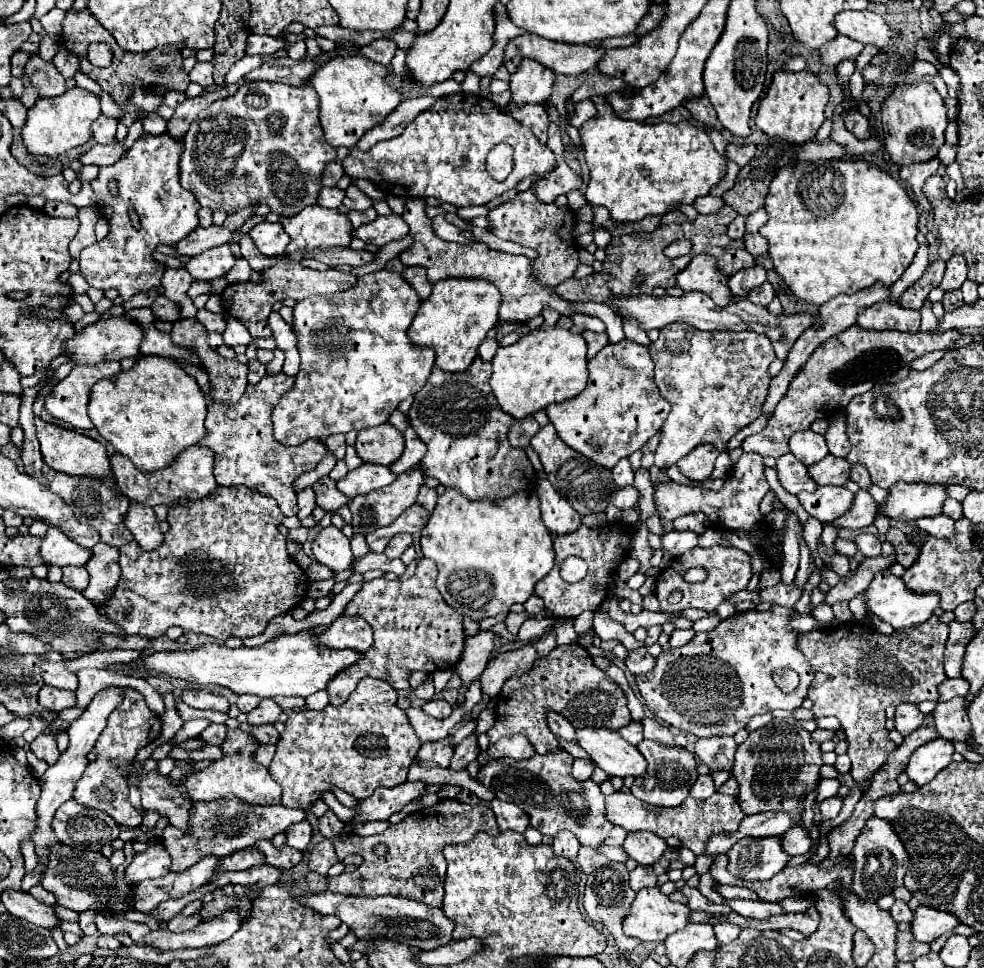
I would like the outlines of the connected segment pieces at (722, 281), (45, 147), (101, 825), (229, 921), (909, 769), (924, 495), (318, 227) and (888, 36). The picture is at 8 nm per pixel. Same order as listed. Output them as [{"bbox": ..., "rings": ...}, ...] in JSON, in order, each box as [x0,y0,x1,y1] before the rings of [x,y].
[{"bbox":[677,255,731,307],"rings":[[[697,255],[691,263],[679,271],[677,285],[683,291],[703,291],[707,293],[719,307],[731,303],[731,291],[727,287],[727,277],[719,273],[715,259],[709,255]]]},{"bbox":[21,87,101,155],"rings":[[[73,87],[59,97],[43,97],[27,111],[27,123],[21,129],[21,137],[29,153],[35,155],[61,155],[77,145],[83,145],[91,137],[91,123],[101,115],[99,97],[87,89]]]},{"bbox":[51,799,119,853],"rings":[[[75,799],[65,801],[57,809],[51,825],[61,843],[83,851],[99,853],[119,837],[119,829],[111,815],[99,809],[87,809]]]},{"bbox":[137,907,241,949],"rings":[[[231,907],[223,911],[219,917],[211,917],[211,921],[201,921],[191,931],[171,933],[171,931],[151,931],[143,943],[137,945],[153,945],[157,949],[193,949],[217,945],[229,939],[241,927],[239,907]]]},{"bbox":[905,737,955,787],"rings":[[[937,737],[935,741],[929,741],[913,751],[905,767],[905,773],[909,775],[911,781],[915,781],[921,787],[953,761],[953,753],[955,753],[953,741]]]},{"bbox":[879,481,947,521],"rings":[[[899,481],[895,487],[891,487],[889,501],[885,505],[879,505],[879,511],[889,519],[915,521],[921,517],[941,515],[945,499],[947,485]]]},{"bbox":[281,205,351,253],"rings":[[[311,205],[303,213],[281,221],[285,233],[291,237],[285,253],[299,249],[331,249],[331,247],[349,247],[351,241],[351,223],[337,209],[325,209]]]},{"bbox":[835,11,899,49],"rings":[[[843,11],[835,17],[835,27],[841,35],[847,35],[865,45],[879,49],[887,47],[899,33],[885,23],[885,19],[873,11]]]}]

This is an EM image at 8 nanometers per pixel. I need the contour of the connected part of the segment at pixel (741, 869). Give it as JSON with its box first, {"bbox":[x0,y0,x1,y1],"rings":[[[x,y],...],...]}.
{"bbox":[729,837,789,881],"rings":[[[763,837],[763,839],[741,839],[737,841],[729,855],[729,873],[745,881],[767,881],[779,869],[789,863],[789,855],[783,853],[781,837]]]}

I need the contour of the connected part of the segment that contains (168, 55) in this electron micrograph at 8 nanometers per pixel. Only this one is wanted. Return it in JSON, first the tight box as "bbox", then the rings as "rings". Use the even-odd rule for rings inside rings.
{"bbox":[71,21,189,103],"rings":[[[95,21],[95,37],[91,37],[89,35],[89,39],[87,39],[87,43],[85,43],[85,33],[81,33],[81,39],[77,37],[77,33],[75,33],[75,29],[71,29],[71,49],[73,49],[73,53],[83,53],[81,55],[81,71],[85,73],[85,75],[89,75],[91,79],[95,79],[101,87],[103,87],[103,91],[107,91],[109,95],[113,95],[115,97],[115,101],[117,103],[127,103],[127,99],[129,99],[129,95],[133,93],[133,89],[135,87],[149,87],[149,85],[165,85],[165,87],[169,87],[169,89],[179,89],[179,91],[185,91],[187,89],[187,85],[189,85],[189,75],[183,71],[183,67],[181,67],[181,63],[183,63],[183,57],[181,57],[181,53],[179,51],[169,51],[169,49],[165,49],[165,47],[159,47],[159,49],[151,49],[151,51],[145,51],[145,53],[131,53],[131,51],[125,51],[125,49],[119,49],[119,45],[115,45],[115,39],[111,37],[111,33],[107,33],[97,21]],[[91,41],[101,41],[101,43],[109,43],[111,47],[113,47],[113,63],[109,65],[109,67],[95,67],[95,65],[91,65],[89,61],[87,61],[87,55],[85,55],[85,51],[87,51],[87,45],[91,43]]]}

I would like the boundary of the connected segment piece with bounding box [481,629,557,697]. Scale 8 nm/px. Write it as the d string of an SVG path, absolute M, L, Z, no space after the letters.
M555 629L543 633L543 639L539 639L533 645L525 645L521 649L515 651L505 651L499 653L495 661L491 661L487 665L487 669L481 675L481 689L483 693L487 693L489 697L497 697L503 683L513 677L513 675L523 675L531 669L531 665L537 659L547 657L547 653L551 653L557 643L555 643Z

